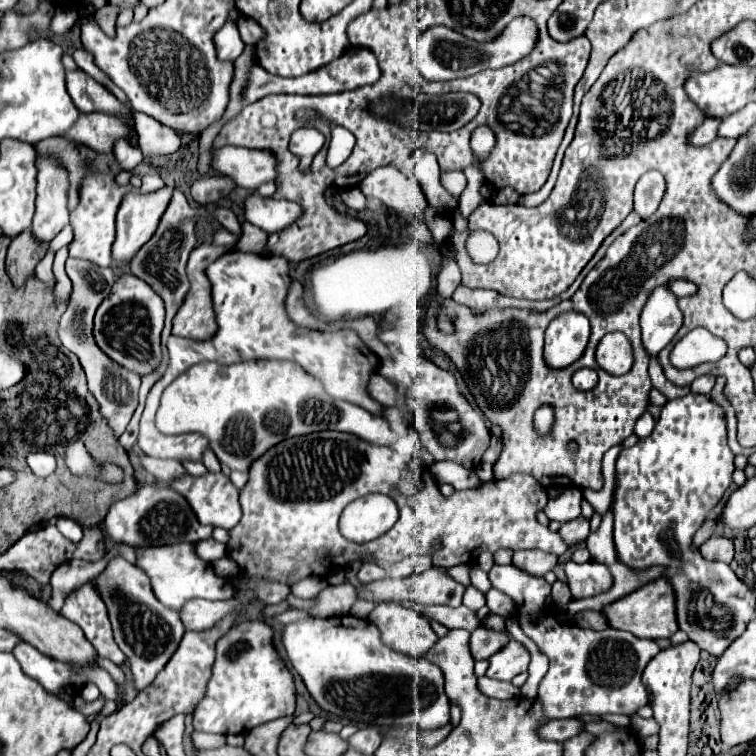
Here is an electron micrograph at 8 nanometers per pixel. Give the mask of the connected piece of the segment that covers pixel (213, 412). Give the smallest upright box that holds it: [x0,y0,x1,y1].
[156,359,396,471]

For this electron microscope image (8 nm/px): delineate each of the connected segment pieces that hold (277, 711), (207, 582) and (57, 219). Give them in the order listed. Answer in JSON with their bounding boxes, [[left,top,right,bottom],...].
[[194,621,296,740],[136,543,234,611],[32,159,68,243]]

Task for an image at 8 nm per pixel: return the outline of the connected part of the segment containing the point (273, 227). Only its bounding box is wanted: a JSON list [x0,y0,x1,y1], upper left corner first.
[244,193,302,233]

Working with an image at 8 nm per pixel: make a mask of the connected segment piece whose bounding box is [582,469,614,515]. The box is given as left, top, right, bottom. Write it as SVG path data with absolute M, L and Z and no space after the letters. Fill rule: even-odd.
M606 469L604 473L606 473L606 481L604 481L604 487L600 491L594 491L589 488L582 490L584 498L588 499L588 503L594 507L594 511L598 511L600 515L606 513L606 509L610 507L612 491L614 491L614 475L610 475L610 469Z

